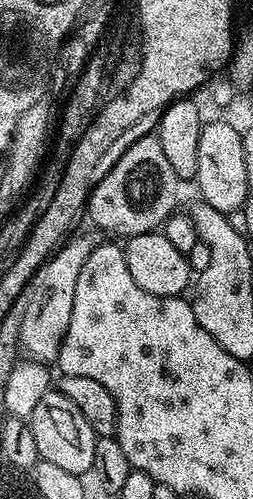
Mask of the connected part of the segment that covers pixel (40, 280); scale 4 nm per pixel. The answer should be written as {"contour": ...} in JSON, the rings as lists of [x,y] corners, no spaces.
{"contour":[[[88,234],[82,235],[81,238],[76,237],[69,237],[68,241],[41,266],[40,272],[29,280],[28,288],[22,295],[22,300],[26,304],[26,312],[22,312],[20,349],[35,362],[52,364],[59,359],[60,343],[64,341],[66,332],[70,328],[70,312],[74,312],[74,288],[78,280],[78,272],[82,272],[82,264],[86,264],[86,256],[90,256],[90,252],[98,244],[97,239],[92,239]]]}

